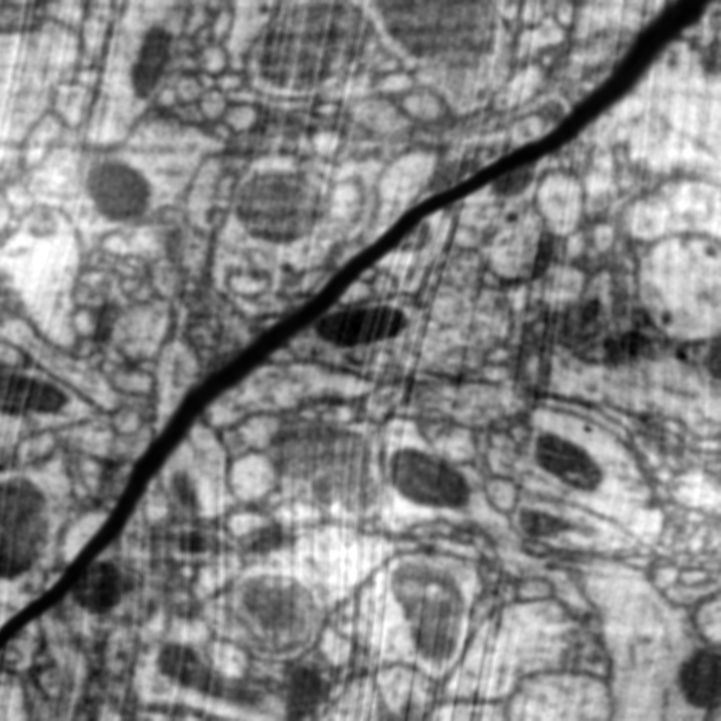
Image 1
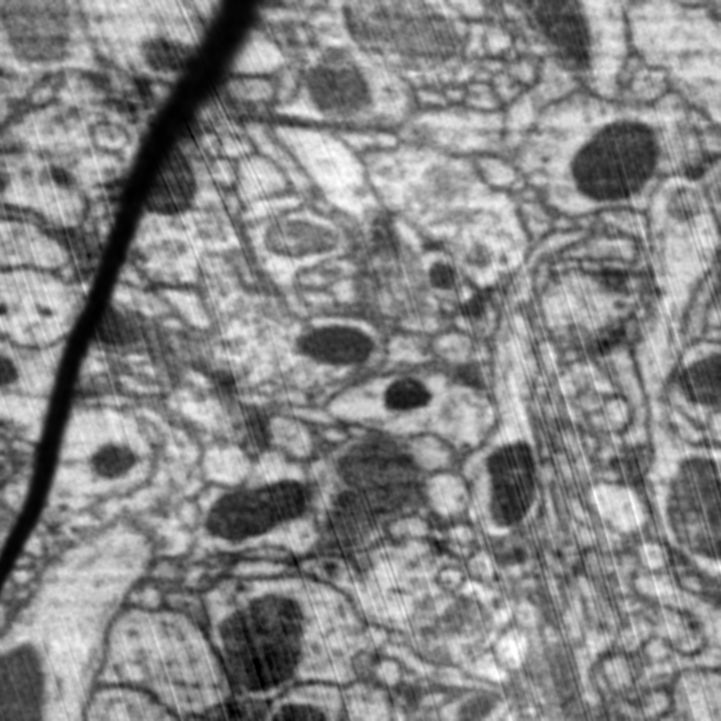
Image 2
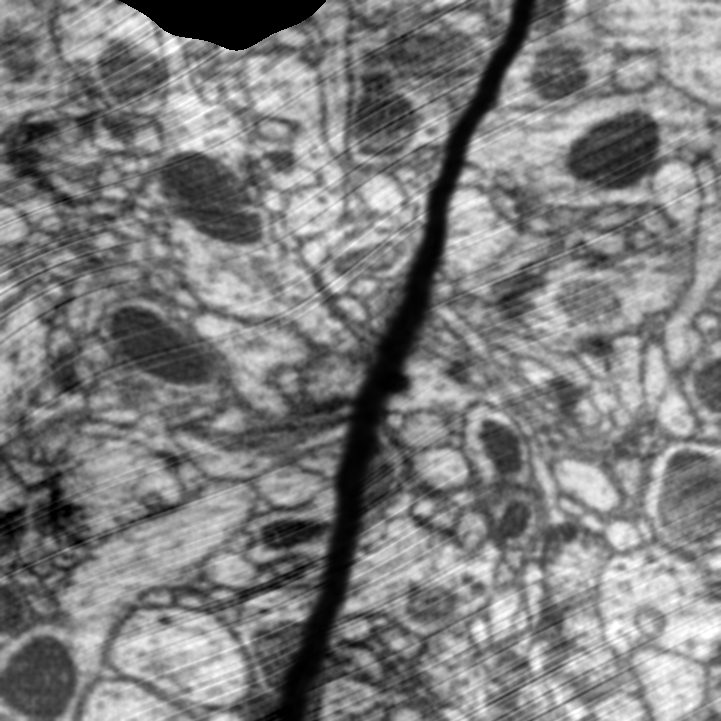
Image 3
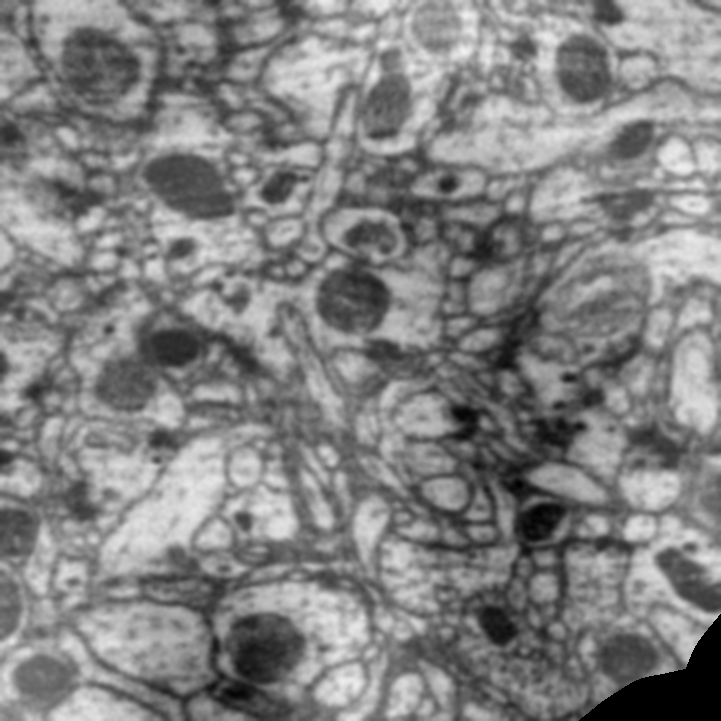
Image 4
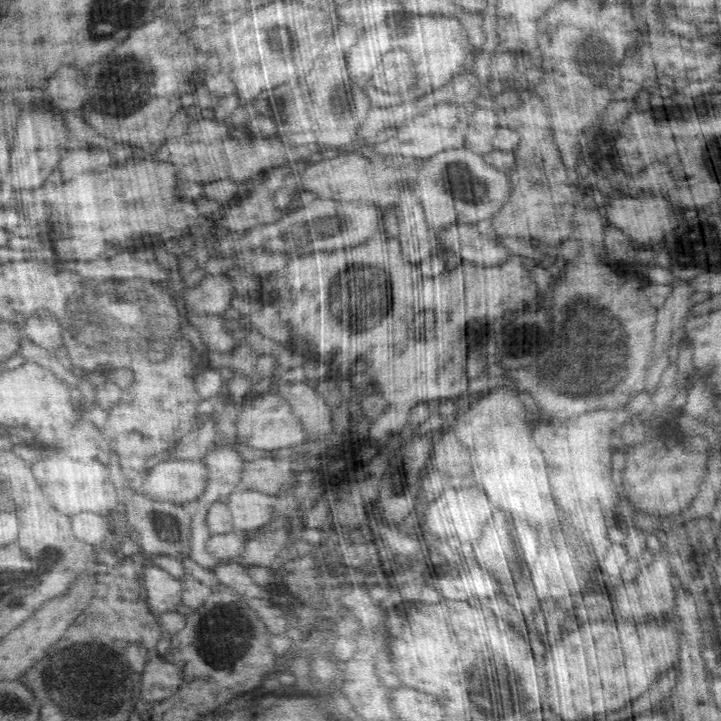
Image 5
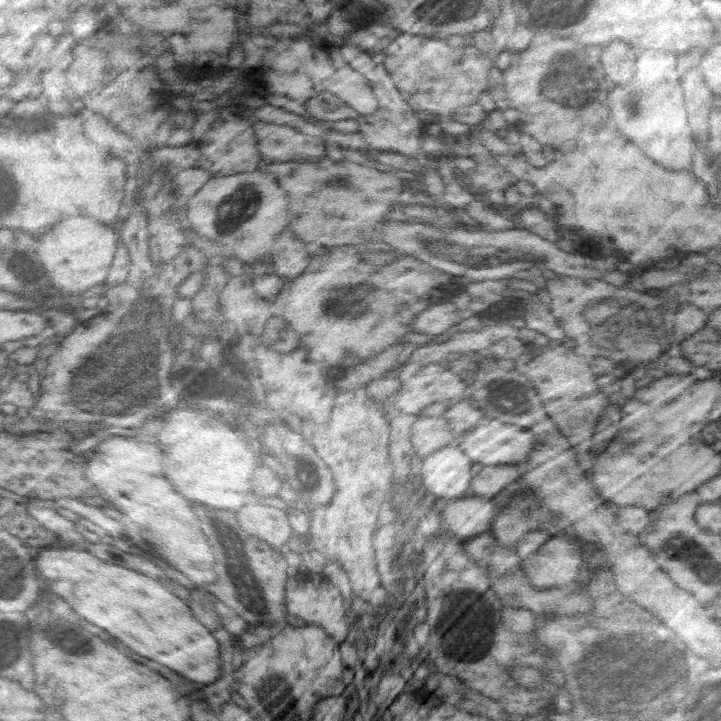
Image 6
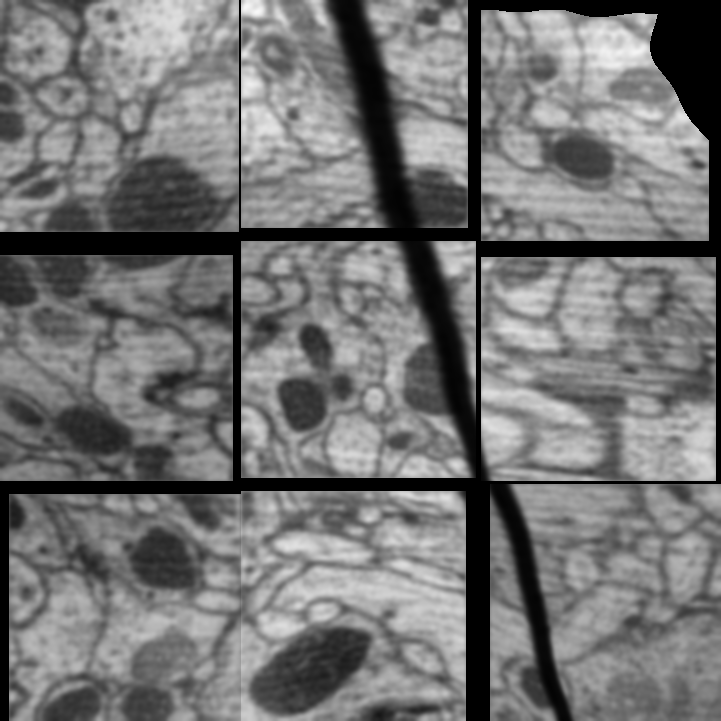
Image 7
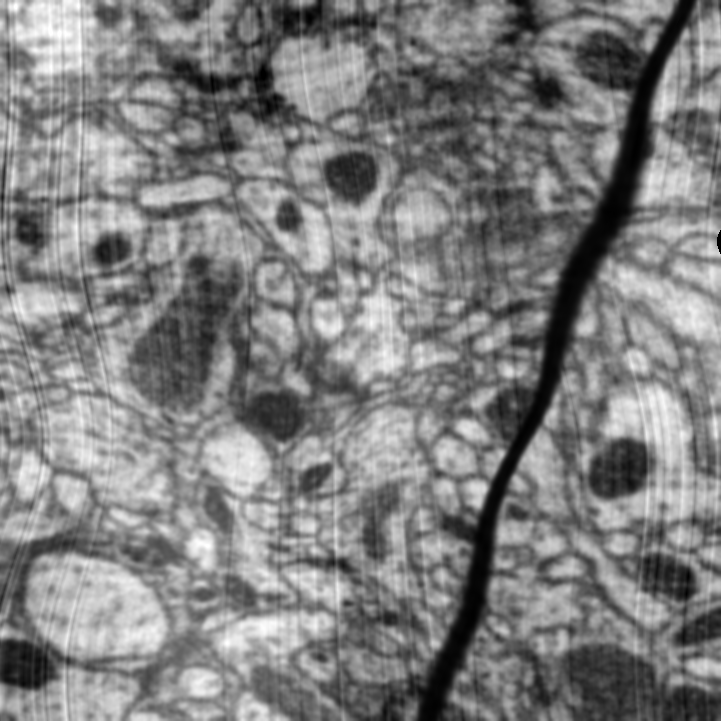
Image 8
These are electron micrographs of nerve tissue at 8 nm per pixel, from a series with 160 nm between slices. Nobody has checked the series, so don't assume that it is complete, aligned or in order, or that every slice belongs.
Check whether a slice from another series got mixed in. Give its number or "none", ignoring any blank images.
7

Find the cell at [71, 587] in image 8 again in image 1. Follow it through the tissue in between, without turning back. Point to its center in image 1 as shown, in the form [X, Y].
[531, 636]

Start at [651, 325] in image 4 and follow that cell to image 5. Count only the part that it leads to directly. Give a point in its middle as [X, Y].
[43, 331]

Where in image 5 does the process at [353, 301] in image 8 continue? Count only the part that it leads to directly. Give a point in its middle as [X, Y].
[416, 243]

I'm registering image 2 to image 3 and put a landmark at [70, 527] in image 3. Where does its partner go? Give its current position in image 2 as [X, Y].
[54, 507]

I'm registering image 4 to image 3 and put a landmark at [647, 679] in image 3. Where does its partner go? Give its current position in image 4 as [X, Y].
[678, 662]

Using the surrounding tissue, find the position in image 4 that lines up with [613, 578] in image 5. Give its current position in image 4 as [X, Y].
[108, 556]

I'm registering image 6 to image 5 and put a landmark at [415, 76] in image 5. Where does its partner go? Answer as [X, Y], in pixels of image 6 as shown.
[305, 99]

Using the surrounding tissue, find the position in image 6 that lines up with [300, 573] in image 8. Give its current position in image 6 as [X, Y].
[306, 592]

